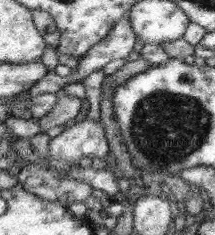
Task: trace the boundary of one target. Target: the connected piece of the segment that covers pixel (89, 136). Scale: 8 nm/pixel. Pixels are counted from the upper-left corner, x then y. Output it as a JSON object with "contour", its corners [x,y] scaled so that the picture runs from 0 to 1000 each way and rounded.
{"contour":[[[400,498],[233,587],[223,668],[293,689],[367,689],[377,672],[512,672],[512,621],[479,532]]]}

